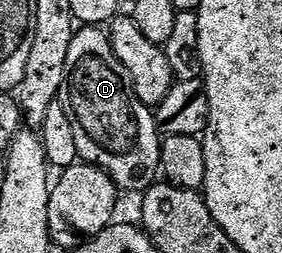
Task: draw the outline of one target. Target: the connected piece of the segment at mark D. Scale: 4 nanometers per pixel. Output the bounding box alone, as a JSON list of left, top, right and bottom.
[66,25,162,192]

